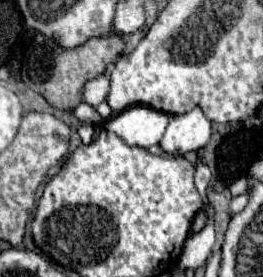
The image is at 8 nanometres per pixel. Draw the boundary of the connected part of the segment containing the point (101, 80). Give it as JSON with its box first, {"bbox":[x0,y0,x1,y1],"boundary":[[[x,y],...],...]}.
{"bbox":[83,73,109,107],"boundary":[[[103,73],[103,75],[85,83],[83,101],[89,103],[91,107],[97,107],[99,103],[103,103],[107,99],[107,93],[109,93],[109,75]]]}

